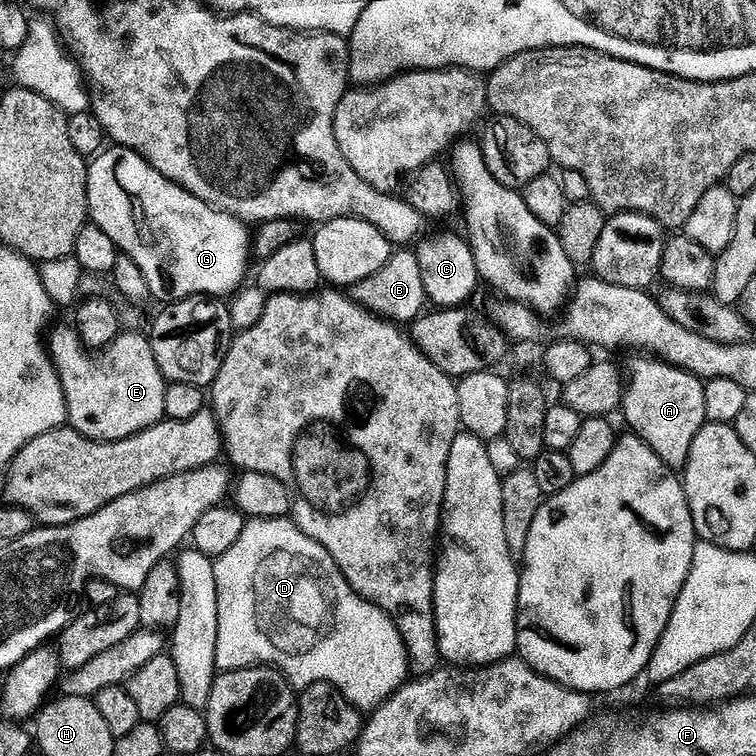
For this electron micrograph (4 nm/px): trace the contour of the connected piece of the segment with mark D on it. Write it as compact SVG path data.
M249 519L238 542L214 563L218 586L216 666L220 672L251 668L255 664L275 666L297 690L320 680L332 684L365 714L379 708L409 679L408 651L392 619L378 606L360 598L346 582L342 570L338 570L334 558L304 533L295 519Z

